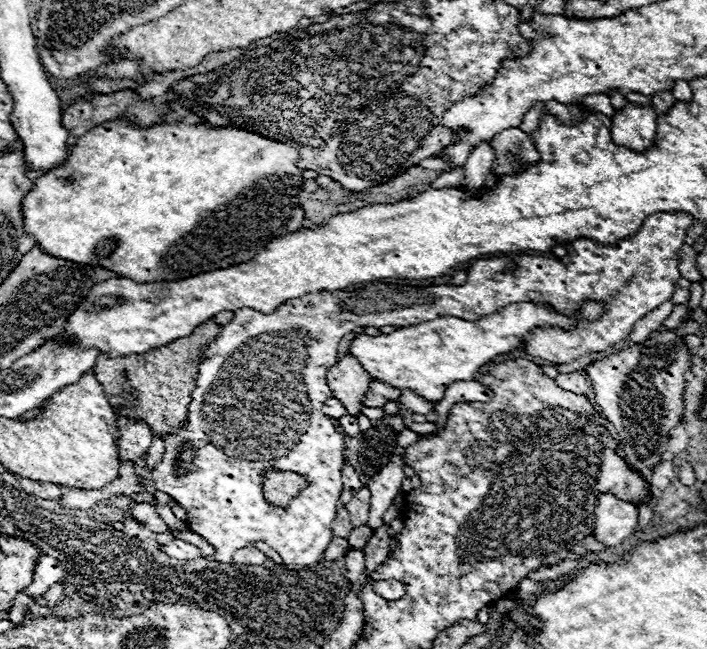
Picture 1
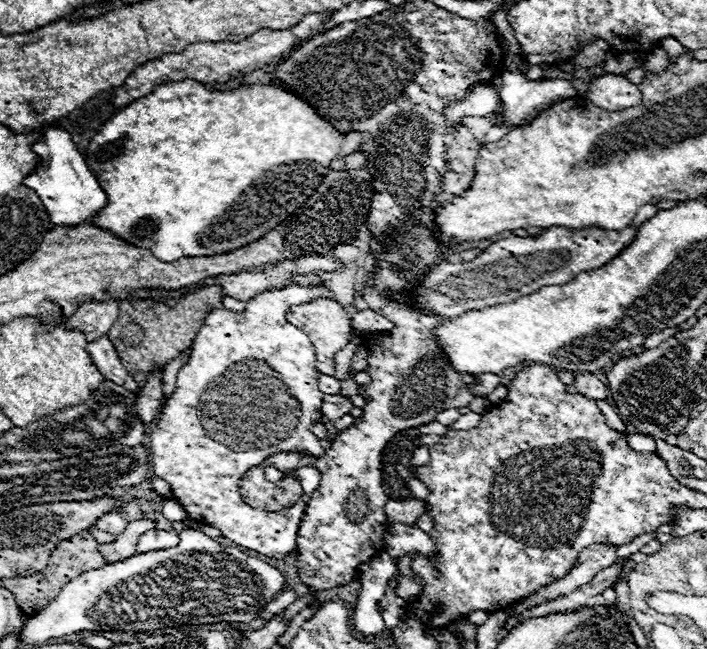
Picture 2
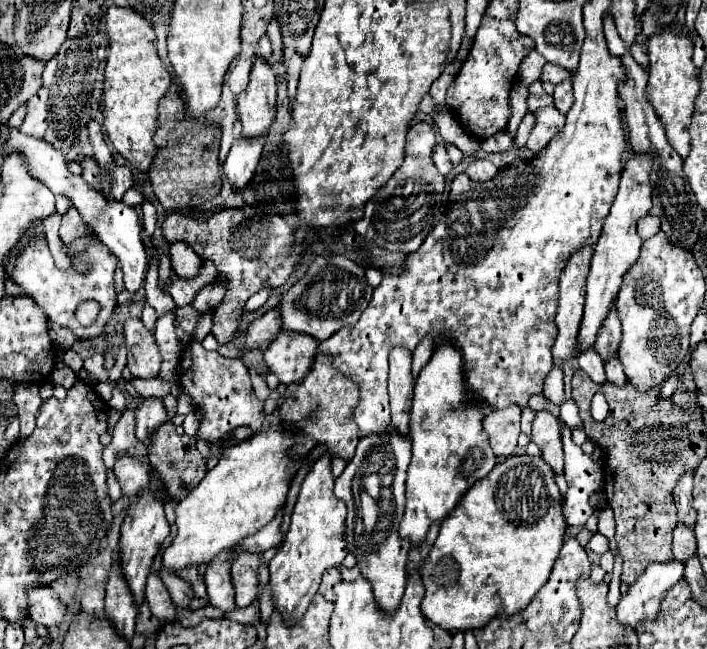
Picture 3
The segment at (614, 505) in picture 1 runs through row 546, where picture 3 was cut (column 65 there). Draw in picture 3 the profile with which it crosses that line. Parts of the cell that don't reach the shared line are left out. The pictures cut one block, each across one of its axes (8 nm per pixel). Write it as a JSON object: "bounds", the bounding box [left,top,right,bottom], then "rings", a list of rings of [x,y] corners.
{"bounds":[28,586,64,628],"rings":[[[50,586],[28,588],[28,614],[36,624],[44,624],[48,628],[58,626],[64,620],[64,606],[52,594]]]}

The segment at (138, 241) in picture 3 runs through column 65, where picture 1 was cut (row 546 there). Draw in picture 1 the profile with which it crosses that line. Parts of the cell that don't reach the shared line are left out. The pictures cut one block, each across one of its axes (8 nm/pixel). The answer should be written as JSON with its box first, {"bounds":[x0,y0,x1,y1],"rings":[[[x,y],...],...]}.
{"bounds":[162,538,200,560],"rings":[[[172,538],[166,546],[162,546],[162,552],[172,556],[172,558],[178,558],[178,560],[196,560],[196,558],[200,558],[200,550],[194,544],[178,540],[178,538]]]}

